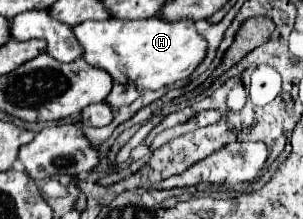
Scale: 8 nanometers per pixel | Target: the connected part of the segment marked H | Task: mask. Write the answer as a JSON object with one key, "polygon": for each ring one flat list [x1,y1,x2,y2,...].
{"polygon":[[160,17,142,21,84,21,74,27,84,47,84,61,110,73,116,83,134,83,138,89,160,89,192,75,208,51,206,39,196,31,194,21,166,21]]}

